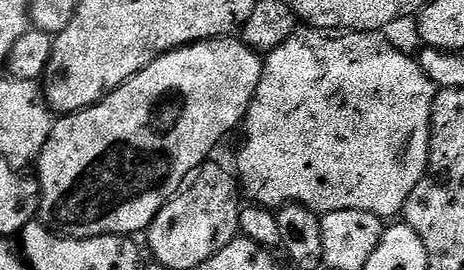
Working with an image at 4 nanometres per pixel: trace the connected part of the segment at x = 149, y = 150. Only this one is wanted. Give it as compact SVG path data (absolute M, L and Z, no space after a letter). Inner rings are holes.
M220 37L217 39L202 39L199 43L190 43L188 47L179 47L176 51L170 51L164 55L158 55L152 63L145 65L145 69L138 71L133 77L129 77L115 91L111 91L104 99L87 107L84 111L72 111L54 120L51 135L47 138L47 144L43 146L37 160L37 180L39 183L39 211L38 218L48 228L62 233L73 239L92 239L102 235L125 235L135 237L146 232L150 223L157 217L158 211L170 201L172 195L182 185L183 179L193 169L212 158L211 150L234 129L246 120L247 110L251 104L251 98L255 95L257 85L261 81L263 72L263 59L260 52L247 46L239 37Z

